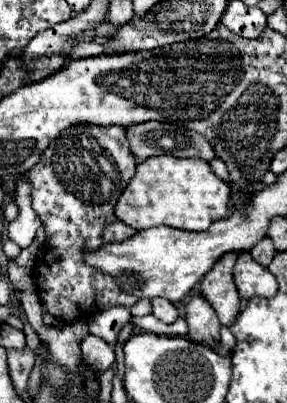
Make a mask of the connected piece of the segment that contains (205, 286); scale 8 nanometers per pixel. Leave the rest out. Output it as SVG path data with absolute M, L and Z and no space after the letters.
M238 252L224 254L214 264L212 272L208 272L200 282L200 292L204 294L204 298L208 298L220 322L226 326L230 326L236 320L238 308L240 308L238 290L232 278L232 268L236 264L236 258L238 258Z

